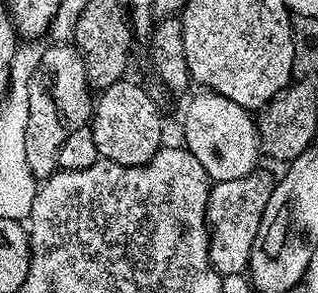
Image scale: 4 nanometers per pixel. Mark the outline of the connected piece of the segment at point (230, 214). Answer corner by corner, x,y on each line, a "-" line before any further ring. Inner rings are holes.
256,171
241,179
225,179
212,184
211,198
207,201
207,224
211,235
211,265
220,275
243,273
250,266
253,243
275,183
274,176

